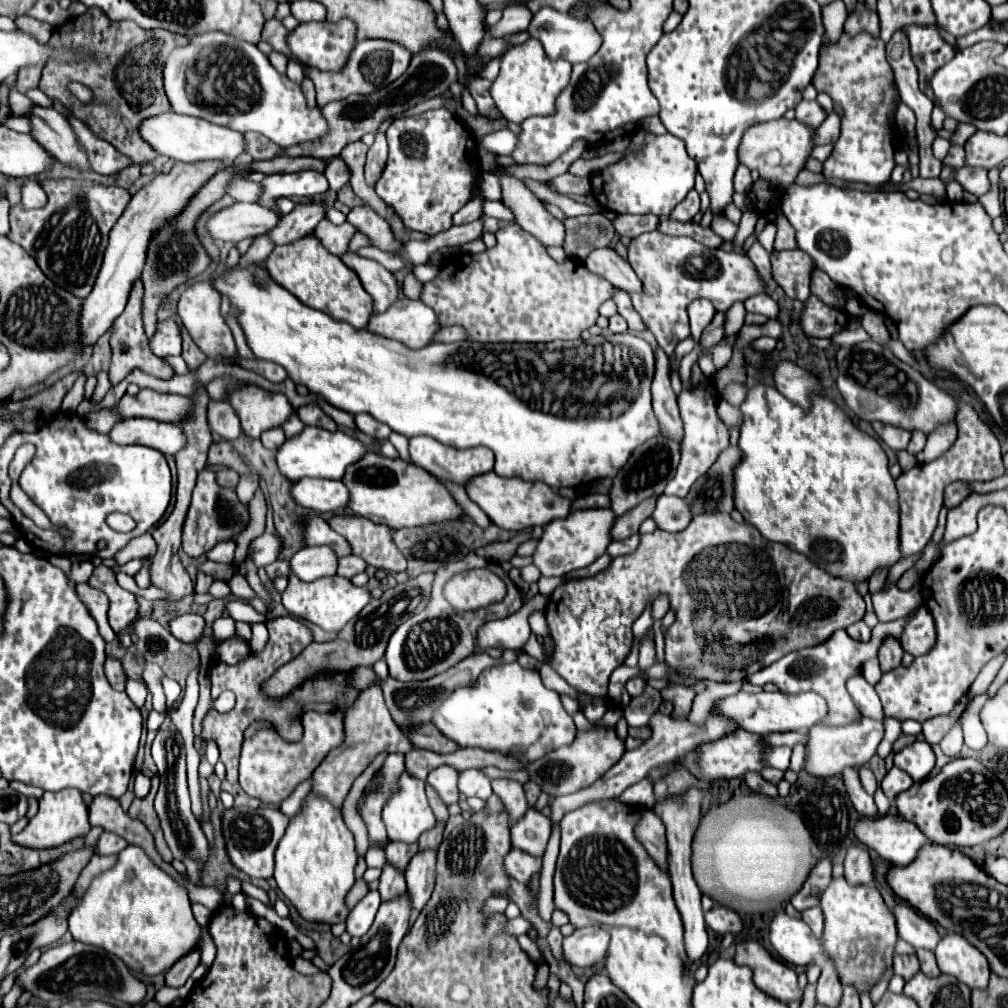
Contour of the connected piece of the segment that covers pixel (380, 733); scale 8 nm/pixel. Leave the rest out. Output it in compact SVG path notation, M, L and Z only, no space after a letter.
M368 687L360 693L358 701L346 711L344 717L344 741L336 749L332 749L320 767L314 771L312 791L324 795L336 807L342 805L344 797L348 795L354 779L376 759L380 753L406 753L412 749L412 743L400 733L400 727L394 723L392 715L384 705L384 697L380 687Z

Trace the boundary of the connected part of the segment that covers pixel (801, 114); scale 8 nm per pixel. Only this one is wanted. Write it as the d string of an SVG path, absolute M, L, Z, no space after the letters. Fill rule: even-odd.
M802 101L796 107L796 119L810 125L810 127L818 127L824 119L826 119L826 111L820 107L820 103L814 101Z

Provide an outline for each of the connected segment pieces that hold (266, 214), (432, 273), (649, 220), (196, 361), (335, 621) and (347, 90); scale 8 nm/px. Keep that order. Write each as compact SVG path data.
M234 203L232 207L210 215L206 221L206 231L212 235L212 239L238 243L246 237L264 235L276 223L276 213L266 207L256 203Z
M416 265L413 269L413 274L422 283L436 279L438 273L440 273L440 267L430 267L430 265Z
M618 215L614 221L614 229L622 237L638 237L640 233L654 231L654 223L658 223L658 217L654 215Z
M176 315L175 320L182 332L182 343L184 343L184 353L182 353L182 357L184 357L184 361L188 363L190 369L196 369L200 363L206 361L206 355L200 351L200 347L196 347L196 343L194 343L190 335L188 335L188 331L178 315Z
M332 575L332 577L322 577L312 583L304 583L296 577L290 577L290 583L286 591L282 593L282 605L288 609L288 613L306 619L314 625L318 625L324 631L334 631L340 633L344 625L354 619L370 601L370 593L364 587L352 585L348 579Z
M368 39L368 41L356 45L356 49L352 51L352 55L348 59L348 65L340 73L322 73L316 69L308 69L308 75L316 85L318 107L324 107L330 101L346 99L352 93L368 95L368 93L378 91L380 87L398 79L408 69L410 59L412 59L412 53L406 47L400 47L400 43L392 43L392 41L384 41L384 39Z

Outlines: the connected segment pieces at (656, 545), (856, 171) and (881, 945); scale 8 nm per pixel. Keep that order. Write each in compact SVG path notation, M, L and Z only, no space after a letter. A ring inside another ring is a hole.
M710 511L710 513L696 515L692 519L692 523L684 531L666 533L666 531L656 529L650 535L642 535L640 537L640 547L634 553L612 559L610 567L606 571L598 573L596 577L586 577L586 579L568 581L568 583L558 585L556 591L552 593L552 597L548 599L548 609L550 611L546 611L546 621L548 621L548 629L552 633L552 643L554 643L554 651L552 651L552 659L550 659L552 669L558 675L562 675L574 689L578 689L582 693L606 695L610 673L626 661L626 657L628 657L628 653L632 649L632 641L634 641L634 637L632 637L632 623L644 611L646 601L652 601L658 593L666 593L670 597L670 607L676 611L676 621L674 621L674 625L666 633L666 663L672 665L672 667L692 665L696 669L696 673L694 673L696 679L714 679L714 681L740 681L746 673L754 673L754 671L758 671L758 669L762 669L762 667L778 661L780 657L784 657L784 655L788 655L792 651L804 649L804 647L814 647L818 643L824 643L834 631L846 629L848 625L860 621L864 617L864 611L866 611L864 599L860 597L856 583L852 583L848 579L840 579L840 577L830 575L828 571L820 569L808 557L804 557L804 555L796 553L796 551L790 551L790 549L774 549L774 545L770 545L770 541L766 541L754 525L736 523L728 513L722 513L722 511Z
M842 33L840 41L836 45L828 43L820 51L820 67L812 79L814 87L818 91L826 91L834 103L842 105L844 117L842 117L842 131L834 145L832 155L824 161L824 175L826 177L838 177L846 181L860 181L868 185L880 185L890 181L890 173L894 169L894 149L898 147L898 141L892 137L888 115L896 111L898 105L898 93L892 87L892 69L886 61L884 43L880 39L872 39L868 33L860 33L856 37L848 37Z
M834 877L822 893L820 909L824 913L824 951L836 963L840 981L846 985L854 985L860 993L876 985L876 981L882 977L886 967L892 965L894 945L898 941L894 915L886 907L880 891L872 885L850 885L844 877Z

